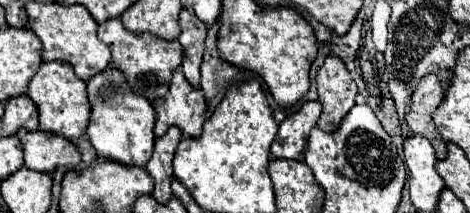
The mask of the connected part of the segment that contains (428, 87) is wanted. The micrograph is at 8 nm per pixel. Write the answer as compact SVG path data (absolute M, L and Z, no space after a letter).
M428 74L418 82L414 96L410 100L410 108L408 108L410 112L406 114L406 122L410 130L432 142L438 160L444 160L444 156L448 156L446 142L436 132L434 122L432 122L432 112L438 108L438 104L442 104L442 100L444 100L444 90L438 78L434 74Z

